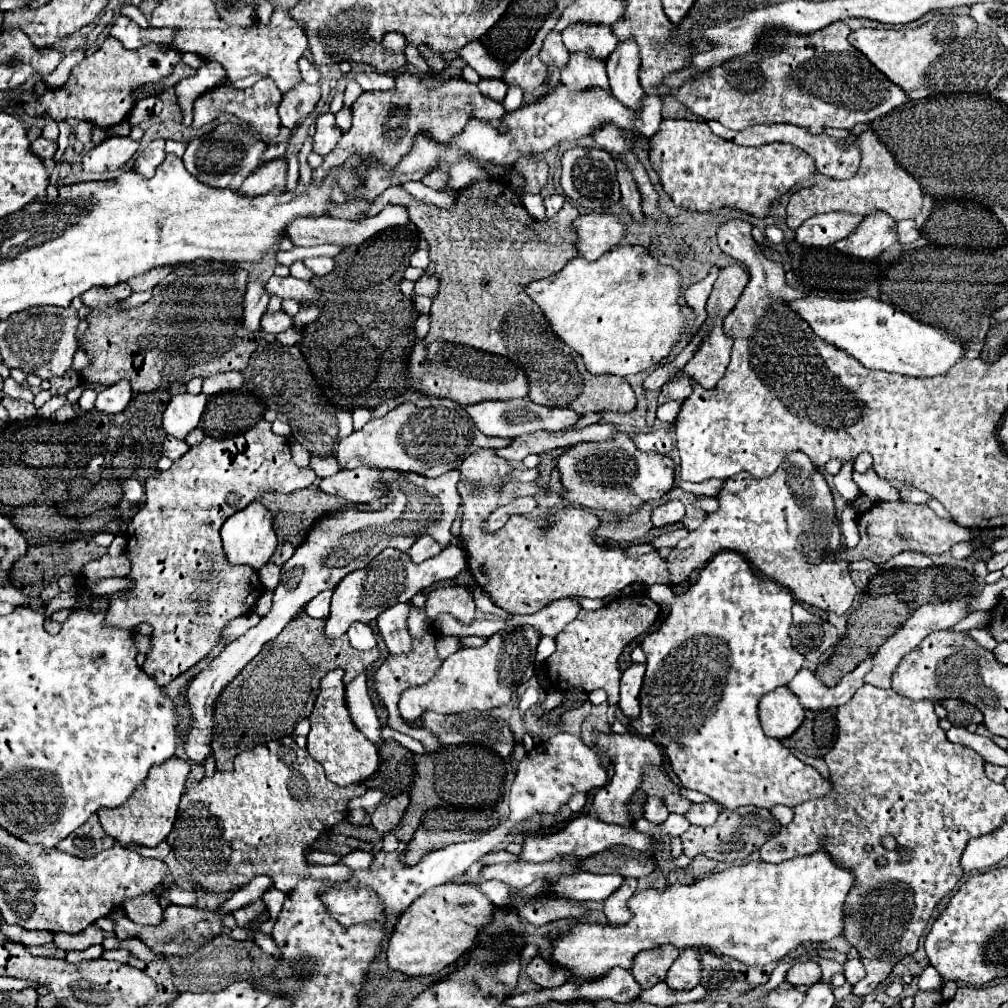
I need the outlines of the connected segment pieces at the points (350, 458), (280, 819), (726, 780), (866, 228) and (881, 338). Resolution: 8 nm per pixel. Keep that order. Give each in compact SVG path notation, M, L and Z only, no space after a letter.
M418 397L418 403L402 403L388 411L384 417L374 417L364 425L360 431L352 431L348 437L342 437L338 443L336 459L342 469L354 469L354 467L378 467L378 469L394 469L394 471L414 471L426 477L438 477L446 471L458 469L466 457L470 457L480 447L506 447L514 439L502 437L489 437L480 433L474 425L474 421L468 417L462 405L456 405L450 399L438 399L438 397Z
M282 737L236 755L234 771L216 771L212 777L204 777L198 785L188 787L180 799L178 817L166 841L190 881L206 891L220 893L238 889L258 875L266 875L274 883L280 879L296 883L302 875L310 873L304 851L310 849L322 833L328 833L336 823L344 821L348 801L362 793L366 793L364 783L350 787L332 785L322 765L314 761L306 749L300 749L290 737Z
M722 551L702 569L698 581L692 583L686 593L674 595L668 585L664 585L664 587L662 585L654 585L654 587L648 587L648 597L652 601L656 601L660 607L668 609L668 615L666 615L664 623L660 625L660 629L650 633L650 635L646 635L642 639L642 643L640 643L642 651L646 653L646 675L644 675L644 683L642 683L642 691L640 691L642 711L640 711L638 717L630 719L630 725L634 727L634 731L638 735L652 737L658 745L664 747L664 753L666 753L674 773L678 775L682 787L700 791L700 793L712 797L714 801L718 801L726 809L738 809L742 805L756 805L756 807L770 809L772 805L778 805L778 803L782 803L786 807L796 807L796 805L808 801L808 799L816 799L816 797L828 793L828 789L830 789L828 781L822 779L816 769L812 769L810 765L804 765L800 759L796 759L790 753L790 749L784 747L778 739L764 735L764 731L760 727L760 721L758 721L758 703L760 703L762 695L772 691L772 689L776 689L776 687L780 687L780 685L788 685L788 681L802 669L802 665L806 661L806 657L792 645L792 637L790 637L790 627L792 627L790 609L794 605L794 599L792 599L790 591L784 589L782 585L758 575L740 553Z
M872 211L864 215L854 233L836 241L836 249L858 259L876 259L896 241L896 219L884 211Z
M804 297L794 301L792 307L804 321L810 323L818 337L844 349L868 369L882 369L908 377L936 377L946 375L966 353L964 345L946 337L936 327L920 323L878 299L864 297L856 301L836 301Z

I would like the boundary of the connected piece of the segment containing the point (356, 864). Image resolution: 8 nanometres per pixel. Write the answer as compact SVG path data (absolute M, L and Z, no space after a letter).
M352 851L348 855L342 855L340 857L340 863L344 863L346 867L350 867L352 871L354 869L362 869L362 867L368 867L372 861L372 855L366 853L366 851Z

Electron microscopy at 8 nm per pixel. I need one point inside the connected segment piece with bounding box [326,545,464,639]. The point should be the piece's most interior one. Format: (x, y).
(392, 577)

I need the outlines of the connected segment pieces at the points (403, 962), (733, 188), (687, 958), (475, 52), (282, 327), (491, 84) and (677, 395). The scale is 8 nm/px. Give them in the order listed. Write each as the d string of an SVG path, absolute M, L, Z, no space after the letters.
M448 883L440 885L440 889L430 889L396 923L386 949L388 967L408 977L436 975L474 945L476 933L492 919L492 911L492 901L468 883Z
M664 119L660 131L648 141L650 165L674 205L688 211L714 211L724 205L766 217L770 205L790 187L816 173L814 161L788 143L740 147L712 133L706 121Z
M682 949L680 957L668 969L664 981L672 989L692 989L700 983L700 973L702 973L700 953L696 949Z
M470 41L466 47L458 51L458 55L468 63L480 77L502 77L506 71L506 63L490 55L482 41Z
M282 309L274 311L274 313L266 311L262 315L262 329L266 333L280 333L280 331L286 331L290 327L292 327L292 317L286 311L282 311Z
M480 79L478 89L480 93L484 93L486 97L492 97L494 101L502 101L508 91L508 85L502 79Z
M688 379L670 381L670 383L666 383L666 385L662 387L660 397L658 397L658 403L666 403L666 401L672 401L672 399L676 399L676 401L684 401L690 393L692 393L692 389L690 389Z

